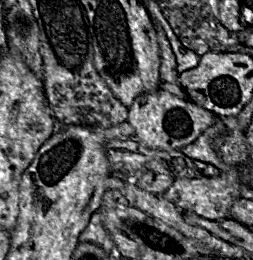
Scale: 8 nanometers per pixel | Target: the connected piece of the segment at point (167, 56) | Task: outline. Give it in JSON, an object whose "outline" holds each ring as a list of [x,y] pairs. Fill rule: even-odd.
{"outline":[[[154,24],[160,51],[159,88],[181,98],[188,99],[181,87],[177,71],[177,61],[164,30]]]}

